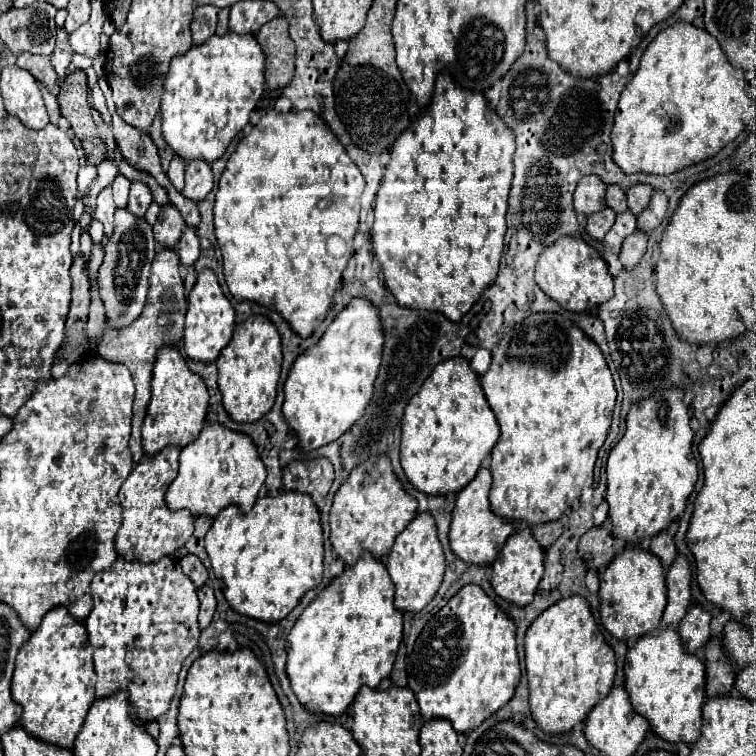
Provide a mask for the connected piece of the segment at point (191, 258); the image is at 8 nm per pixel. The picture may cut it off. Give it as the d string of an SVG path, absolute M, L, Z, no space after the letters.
M187 227L179 239L179 245L177 245L177 253L181 257L181 263L183 265L193 265L199 257L199 239L197 239L197 233L193 227Z

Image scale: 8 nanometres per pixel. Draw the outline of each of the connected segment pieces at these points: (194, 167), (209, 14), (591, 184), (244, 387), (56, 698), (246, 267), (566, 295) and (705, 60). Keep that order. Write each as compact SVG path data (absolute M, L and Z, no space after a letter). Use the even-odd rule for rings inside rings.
M193 159L187 163L183 195L191 201L201 201L213 189L213 171L211 165L203 159Z
M213 5L197 7L195 15L193 15L193 23L191 23L193 43L199 45L199 43L207 41L215 33L215 25L217 25L217 9Z
M597 175L581 177L575 189L575 211L583 215L597 213L607 207L605 203L605 183Z
M251 315L235 327L233 339L217 357L219 389L227 413L239 423L259 421L275 403L281 373L281 337L265 315Z
M65 607L51 609L17 653L11 695L23 705L21 725L27 733L41 741L71 749L95 701L93 645L89 643L85 623L77 621Z
M269 111L263 115L251 133L237 143L215 195L215 237L223 253L223 273L231 295L239 301L247 299L279 311L297 335L309 337L333 305L333 295L349 259L347 255L341 259L331 257L325 251L325 239L339 235L351 247L357 233L363 187L365 179L359 167L319 115L311 111ZM321 197L341 197L341 203L321 211L317 209Z
M563 235L559 241L543 249L537 261L535 281L563 309L577 311L577 313L591 311L593 307L611 299L613 293L613 277L603 257L583 239L575 239L573 235Z
M677 21L663 29L645 49L639 69L621 93L615 113L615 129L611 133L613 159L625 173L653 173L667 175L675 169L689 167L733 141L747 123L755 117L755 105L745 91L745 71L733 67L719 47L717 39L705 27L687 21Z

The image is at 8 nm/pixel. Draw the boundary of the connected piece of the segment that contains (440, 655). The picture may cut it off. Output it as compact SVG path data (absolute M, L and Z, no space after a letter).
M463 585L423 627L413 651L407 657L407 675L409 687L415 691L421 715L425 719L451 719L457 733L469 733L477 729L491 713L503 707L515 693L521 677L515 649L515 621L479 585Z

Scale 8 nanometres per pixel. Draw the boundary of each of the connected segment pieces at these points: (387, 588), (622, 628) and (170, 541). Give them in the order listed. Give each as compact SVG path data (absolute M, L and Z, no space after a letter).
M363 551L359 561L335 577L319 597L295 621L287 637L287 673L291 689L301 705L315 713L341 715L355 699L361 685L377 687L381 679L389 677L399 643L403 639L403 611L395 607L395 587L389 579L387 567L369 551Z
M627 545L615 559L603 569L601 573L601 621L605 629L627 641L633 637L641 637L649 631L661 627L661 615L667 603L667 589L665 589L665 571L651 551Z
M169 445L155 455L143 455L143 459L131 469L127 481L119 489L123 523L117 533L115 547L119 555L127 557L127 561L133 561L133 559L139 559L145 563L157 561L165 555L171 555L179 547L183 547L187 539L193 535L195 517L187 509L173 511L165 503L165 491L177 473L179 453L181 453L181 447Z

